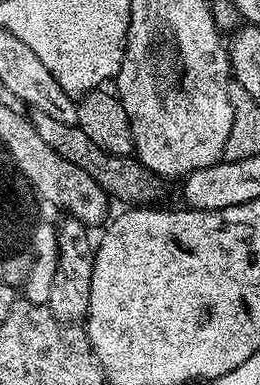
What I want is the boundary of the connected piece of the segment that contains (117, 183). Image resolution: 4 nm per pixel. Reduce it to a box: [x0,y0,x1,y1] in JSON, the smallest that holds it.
[31,109,162,207]

